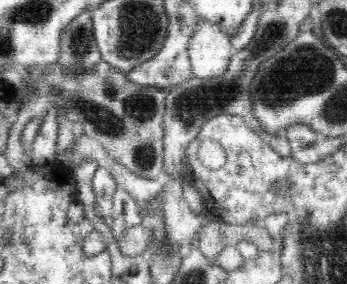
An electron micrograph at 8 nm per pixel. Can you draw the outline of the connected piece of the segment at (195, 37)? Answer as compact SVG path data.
M202 20L196 26L187 48L194 77L213 79L228 68L234 53L230 37L212 22Z

